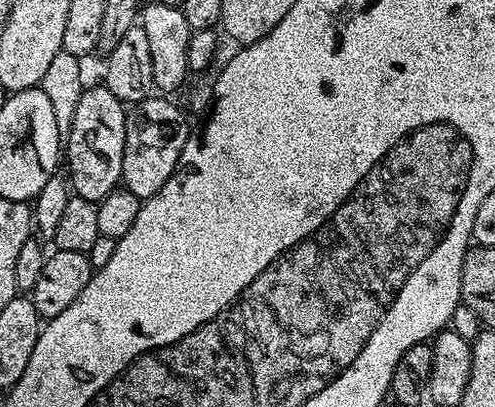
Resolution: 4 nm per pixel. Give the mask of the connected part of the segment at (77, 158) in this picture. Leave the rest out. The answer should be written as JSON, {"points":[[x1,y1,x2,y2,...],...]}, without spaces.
{"points":[[105,84,83,88,80,103,76,103,72,127,64,138,64,169,67,169,73,196,97,203,119,188,126,163,127,112,124,102,116,99]]}

